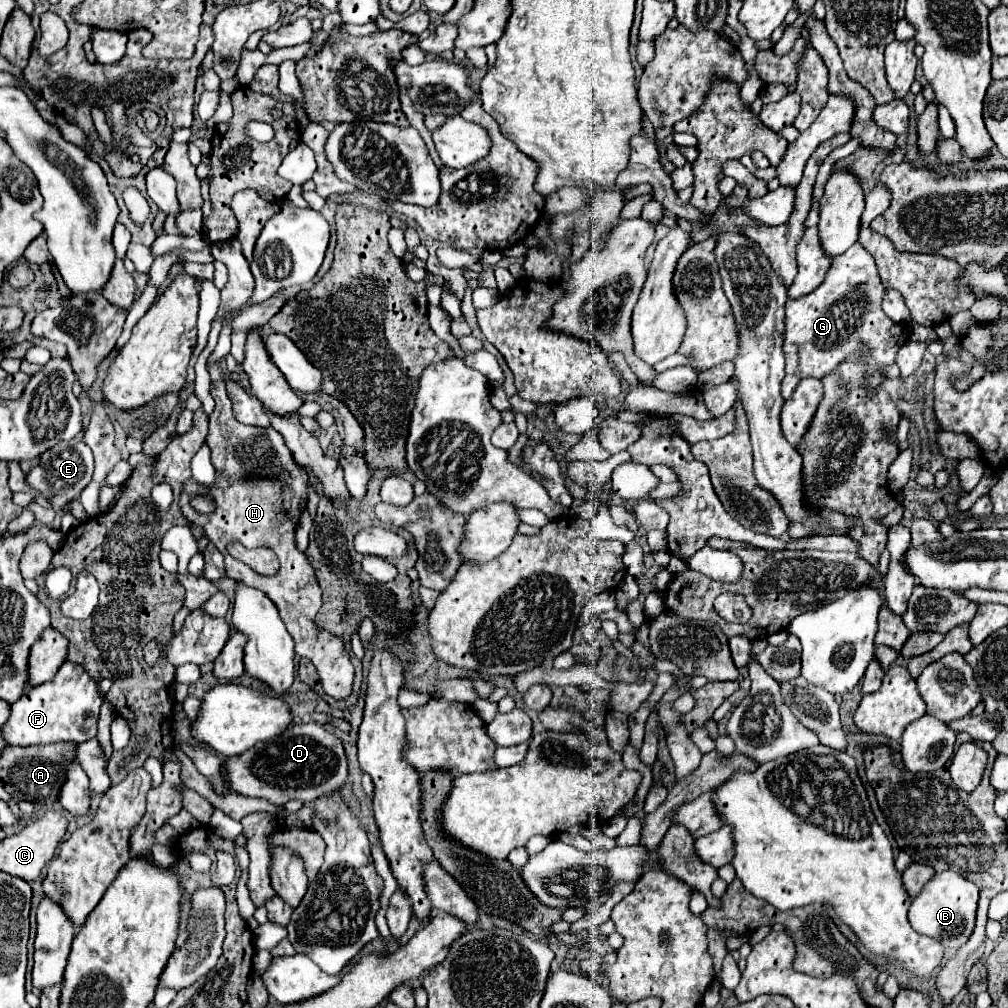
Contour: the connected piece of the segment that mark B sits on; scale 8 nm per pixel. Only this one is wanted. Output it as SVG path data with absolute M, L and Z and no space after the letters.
M936 872L922 892L912 900L908 910L910 926L922 934L930 936L946 948L960 948L974 930L976 918L976 904L978 904L978 888L970 880L958 876L956 872Z

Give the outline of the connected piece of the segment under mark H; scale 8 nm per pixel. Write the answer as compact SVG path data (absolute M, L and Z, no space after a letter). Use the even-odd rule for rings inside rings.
M216 472L216 484L208 490L208 494L216 500L218 508L214 514L198 514L192 506L190 506L190 498L198 492L198 494L206 494L204 486L200 486L194 478L186 480L180 492L180 510L184 514L184 518L188 522L194 522L198 526L202 526L204 534L210 538L210 542L214 542L214 546L224 554L224 564L226 564L226 576L242 582L246 586L252 586L256 590L262 590L280 610L280 618L286 624L286 630L290 632L292 640L294 640L294 650L296 656L300 658L310 658L312 664L316 666L324 692L344 700L350 696L352 692L352 682L354 682L354 666L350 662L350 656L344 648L344 642L340 636L328 632L328 630L320 630L314 622L314 616L318 614L320 606L322 606L322 590L318 586L312 562L308 560L308 556L304 552L298 550L296 546L296 528L298 522L292 520L286 512L286 508L282 506L282 490L286 488L286 484L278 478L256 478L256 476L246 476L246 478L236 478L230 482L230 478L226 474ZM224 538L238 538L242 544L258 544L258 546L270 546L280 562L280 568L274 576L262 576L258 572L254 572L250 566L238 562L236 558L232 558L226 552L226 542Z

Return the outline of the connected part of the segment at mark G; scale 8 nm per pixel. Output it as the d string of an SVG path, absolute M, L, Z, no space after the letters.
M856 242L844 254L832 260L824 282L814 292L786 302L782 332L786 376L780 386L780 394L784 400L790 398L796 382L806 376L826 376L830 370L834 370L834 366L838 366L842 358L846 358L846 354L854 354L854 350L864 344L870 348L870 358L866 358L866 364L870 366L866 386L884 384L886 378L882 378L880 368L894 362L900 346L906 342L906 334L882 312L882 294L884 286L880 282L874 258L862 248L860 242Z

